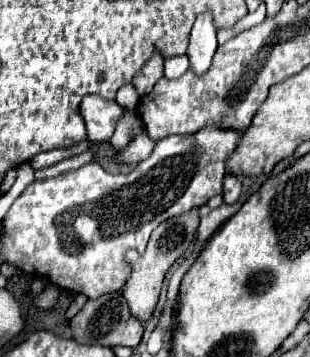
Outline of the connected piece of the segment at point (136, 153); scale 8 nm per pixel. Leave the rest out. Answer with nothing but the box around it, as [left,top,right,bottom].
[117,133,155,163]

